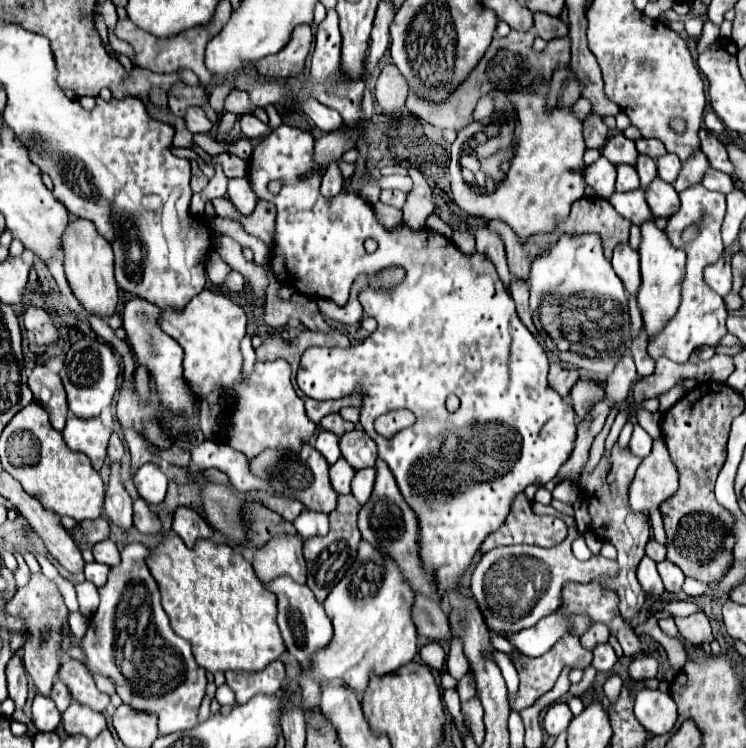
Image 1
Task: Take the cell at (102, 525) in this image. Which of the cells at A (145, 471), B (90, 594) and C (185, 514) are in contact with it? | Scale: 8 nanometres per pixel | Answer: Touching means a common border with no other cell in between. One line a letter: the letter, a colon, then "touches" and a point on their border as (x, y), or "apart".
A: apart
B: apart
C: apart

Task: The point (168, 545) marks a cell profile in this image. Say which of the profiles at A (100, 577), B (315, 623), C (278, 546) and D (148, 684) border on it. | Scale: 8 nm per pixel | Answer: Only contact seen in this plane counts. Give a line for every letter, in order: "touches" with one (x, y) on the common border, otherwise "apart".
A: apart
B: touches (276, 615)
C: touches (255, 572)
D: touches (168, 616)

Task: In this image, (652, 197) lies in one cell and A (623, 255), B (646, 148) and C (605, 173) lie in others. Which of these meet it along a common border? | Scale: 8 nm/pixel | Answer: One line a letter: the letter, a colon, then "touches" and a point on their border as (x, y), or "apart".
A: apart
B: apart
C: apart

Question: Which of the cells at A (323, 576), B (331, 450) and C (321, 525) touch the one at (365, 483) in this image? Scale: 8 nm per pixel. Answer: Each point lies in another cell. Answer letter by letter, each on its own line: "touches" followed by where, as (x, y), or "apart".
A: touches (355, 498)
B: apart
C: apart

